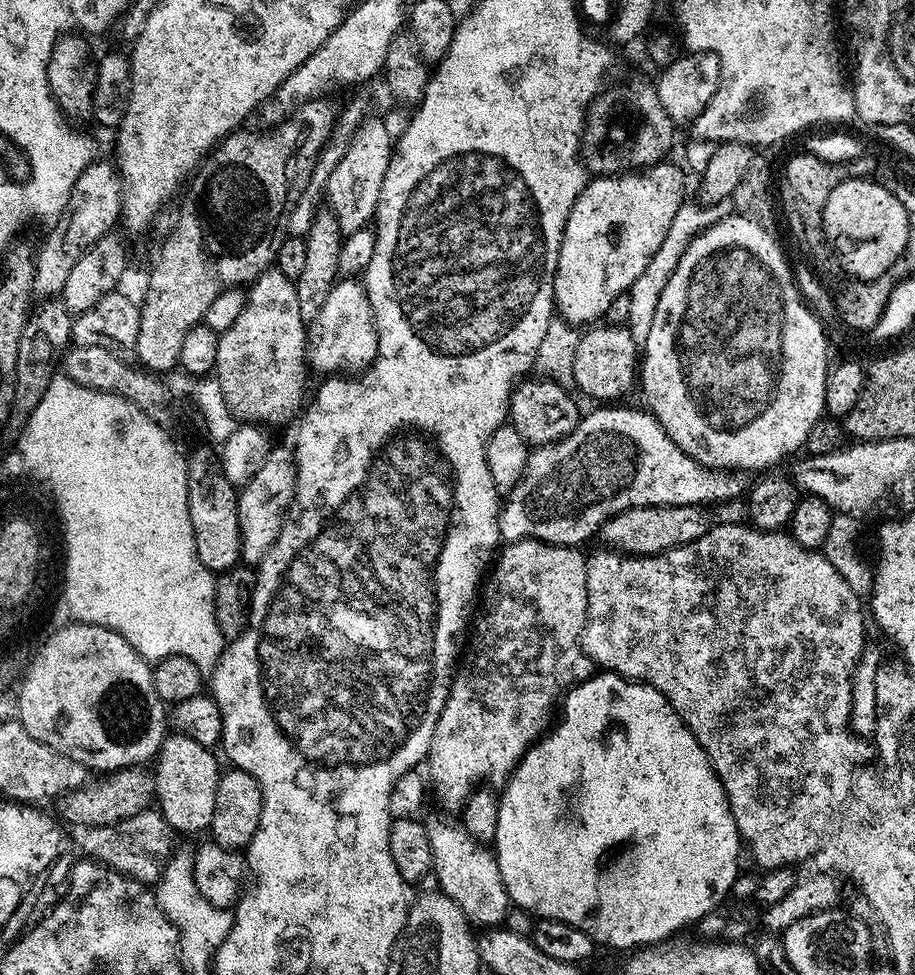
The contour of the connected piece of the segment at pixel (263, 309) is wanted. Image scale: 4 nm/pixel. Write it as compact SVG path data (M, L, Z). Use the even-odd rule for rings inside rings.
M269 270L261 272L255 280L251 281L250 287L247 289L247 303L237 316L231 317L228 329L223 333L219 333L216 341L216 366L214 369L214 377L220 387L220 398L225 409L228 408L237 416L237 421L251 422L261 426L271 425L271 420L274 423L280 424L283 420L288 420L292 415L297 415L298 409L301 407L300 399L304 396L304 368L306 369L306 321L300 313L300 303L298 302L298 294L296 293L296 285L293 277L282 274L279 270Z

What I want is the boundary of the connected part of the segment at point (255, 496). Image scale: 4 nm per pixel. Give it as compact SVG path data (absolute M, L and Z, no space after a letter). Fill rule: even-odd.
M274 446L266 454L262 466L258 466L254 478L250 478L250 482L239 489L240 555L245 565L259 565L262 557L270 550L270 546L274 546L292 503L295 486L296 457L293 449Z

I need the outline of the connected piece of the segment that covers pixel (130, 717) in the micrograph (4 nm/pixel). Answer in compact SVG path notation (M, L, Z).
M71 623L53 636L51 633L31 657L26 678L18 688L20 723L38 742L48 743L92 770L147 765L159 753L166 735L166 702L154 690L149 661L139 656L119 634L100 624Z

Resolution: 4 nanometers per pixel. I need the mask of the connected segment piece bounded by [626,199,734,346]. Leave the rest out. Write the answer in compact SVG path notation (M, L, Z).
M731 199L714 203L695 203L681 204L678 214L674 214L674 222L670 222L670 230L666 230L666 238L662 238L662 246L658 246L658 250L654 250L654 258L650 258L650 262L646 262L646 270L642 270L642 274L638 274L638 278L632 283L628 292L630 314L626 327L638 346L643 346L646 342L646 338L650 334L650 322L654 322L654 310L658 310L658 298L662 298L662 290L666 290L666 282L670 278L670 274L674 274L677 262L688 249L692 239L711 224L729 219L734 212L734 204Z

